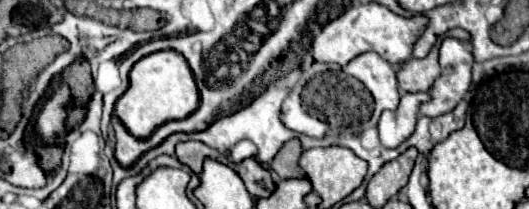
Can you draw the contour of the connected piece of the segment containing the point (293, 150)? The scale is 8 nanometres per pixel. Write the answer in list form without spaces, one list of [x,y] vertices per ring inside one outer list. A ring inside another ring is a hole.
[[[289,140],[283,150],[279,150],[279,154],[273,158],[271,162],[271,170],[277,172],[279,178],[303,178],[305,172],[299,166],[299,156],[301,156],[303,148],[299,140]]]

